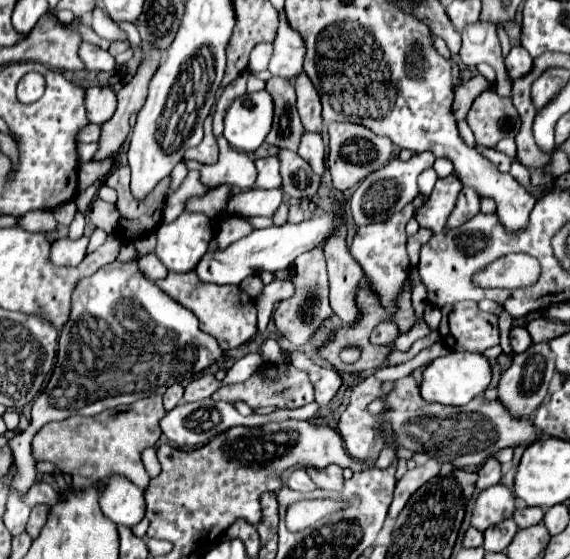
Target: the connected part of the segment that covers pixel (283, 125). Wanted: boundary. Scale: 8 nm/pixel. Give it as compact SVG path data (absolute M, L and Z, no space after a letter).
M272 77L266 83L266 89L274 97L274 125L266 137L266 143L276 145L280 149L298 151L298 143L302 139L302 123L296 111L296 91L288 79Z

